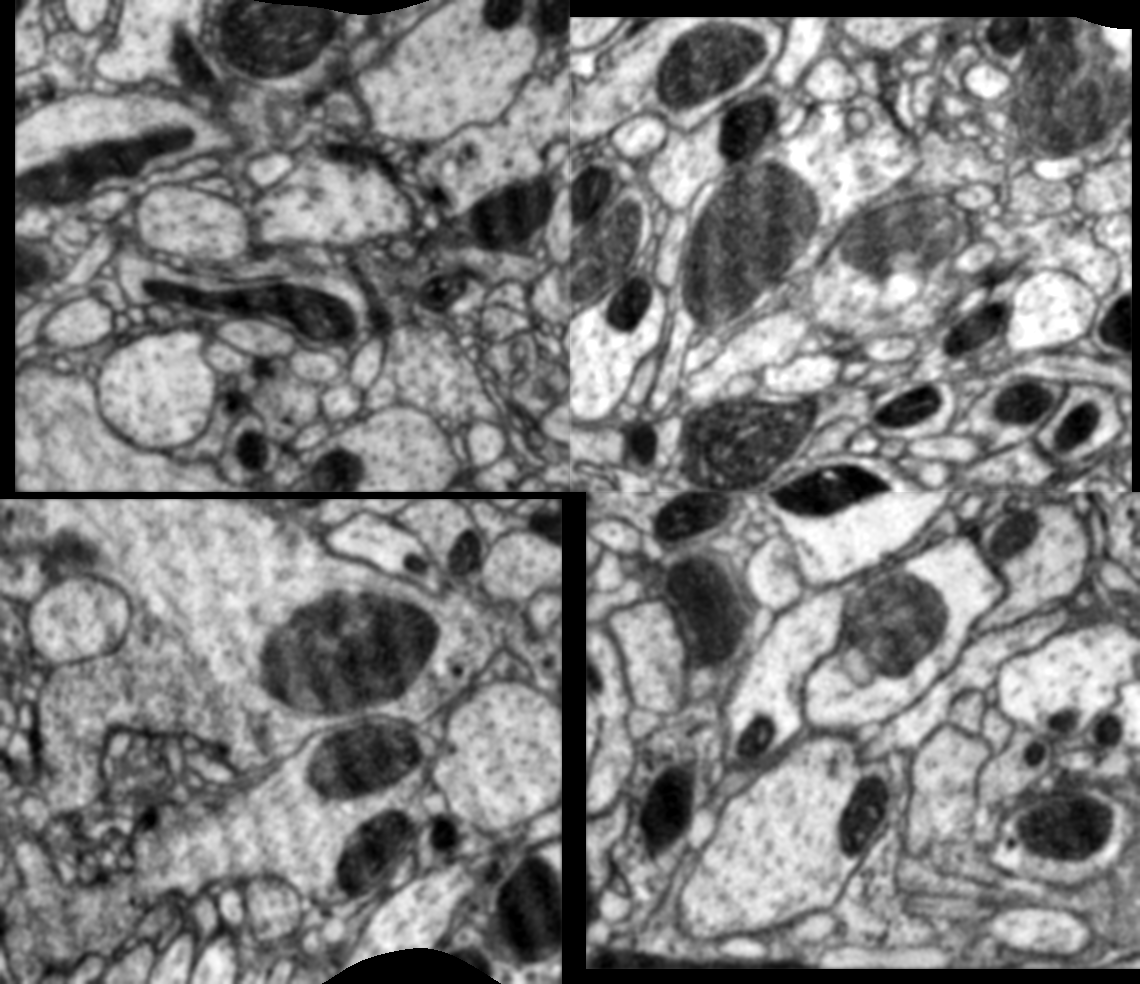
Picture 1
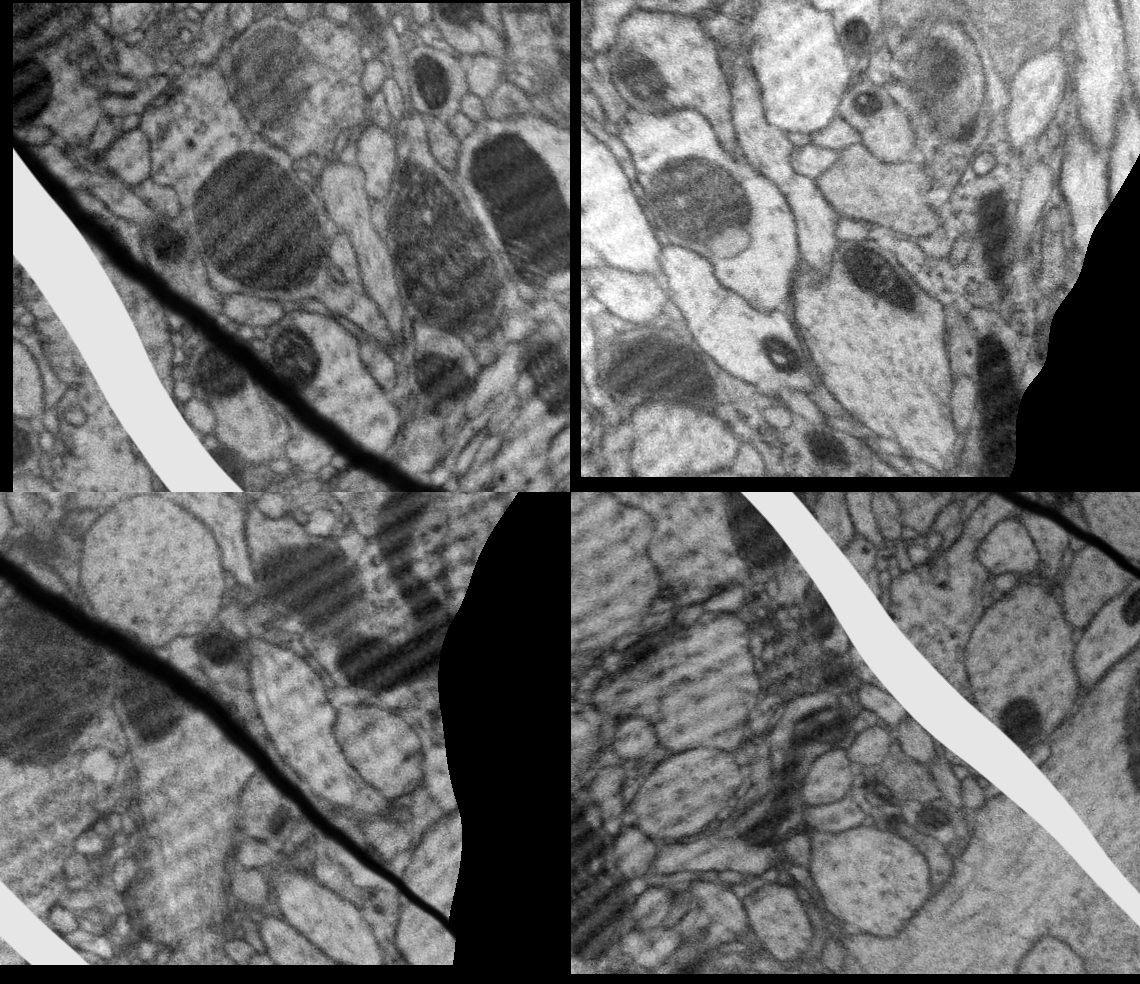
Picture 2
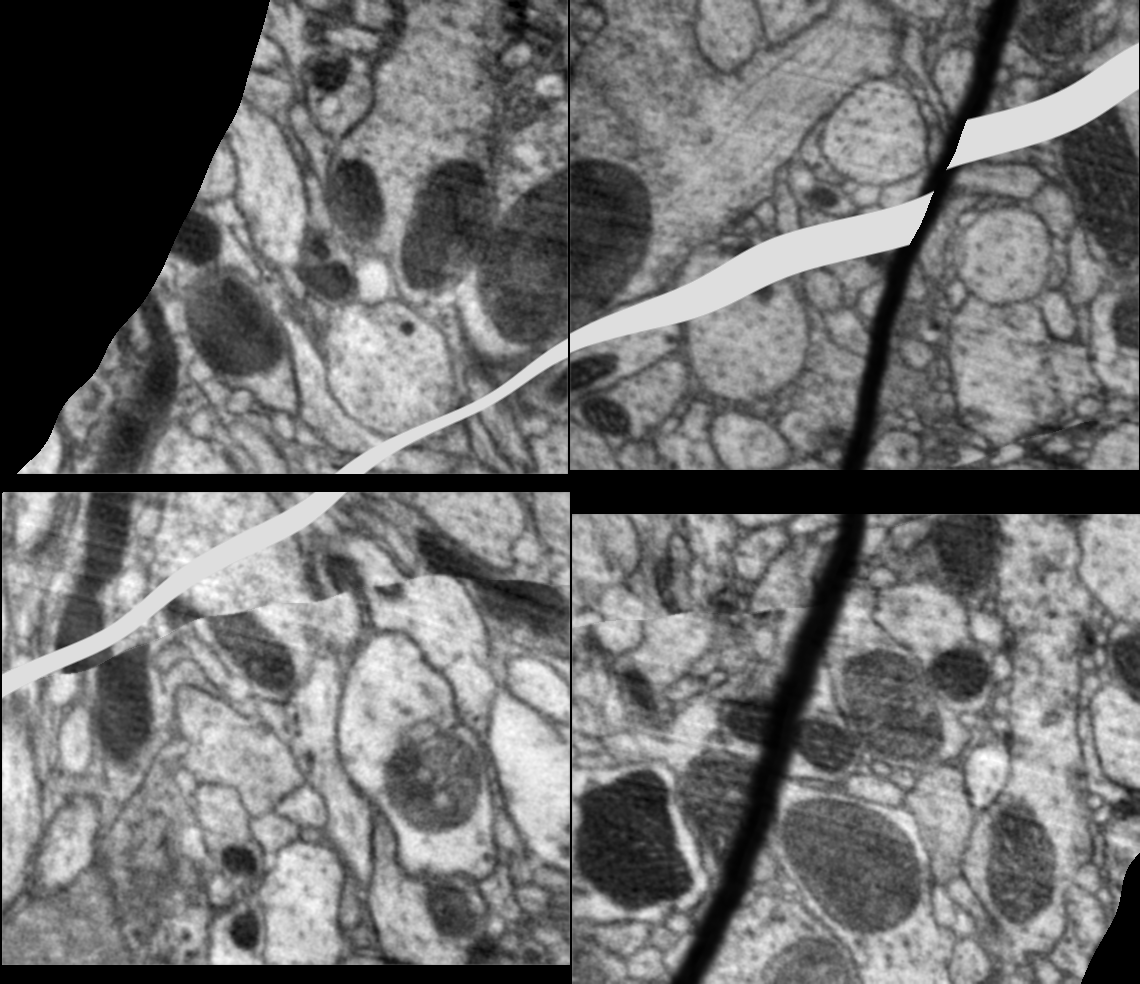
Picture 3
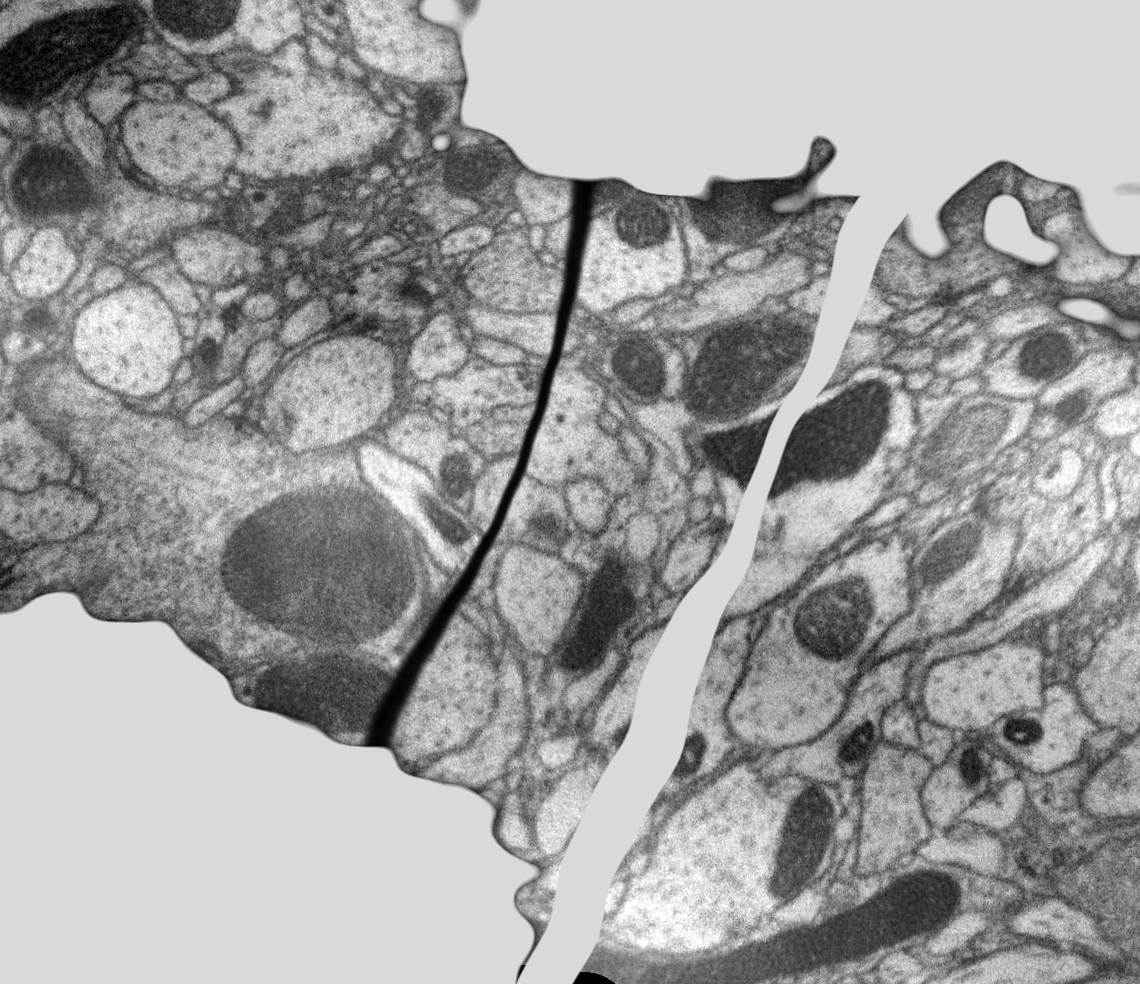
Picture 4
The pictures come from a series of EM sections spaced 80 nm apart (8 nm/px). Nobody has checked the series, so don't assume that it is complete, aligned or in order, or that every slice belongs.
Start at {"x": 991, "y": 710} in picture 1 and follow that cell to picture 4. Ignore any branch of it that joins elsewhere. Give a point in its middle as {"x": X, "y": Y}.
{"x": 936, "y": 740}

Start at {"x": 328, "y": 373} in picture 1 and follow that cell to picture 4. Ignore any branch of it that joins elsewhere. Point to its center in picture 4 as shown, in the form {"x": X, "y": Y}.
{"x": 262, "y": 304}

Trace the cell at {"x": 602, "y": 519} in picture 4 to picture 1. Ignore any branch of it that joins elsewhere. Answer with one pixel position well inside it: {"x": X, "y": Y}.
{"x": 619, "y": 536}

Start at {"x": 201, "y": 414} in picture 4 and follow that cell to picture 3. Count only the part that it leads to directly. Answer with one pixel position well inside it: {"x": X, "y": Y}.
{"x": 786, "y": 223}

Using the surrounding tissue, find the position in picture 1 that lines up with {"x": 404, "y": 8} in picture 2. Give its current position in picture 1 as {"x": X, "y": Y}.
{"x": 990, "y": 359}

